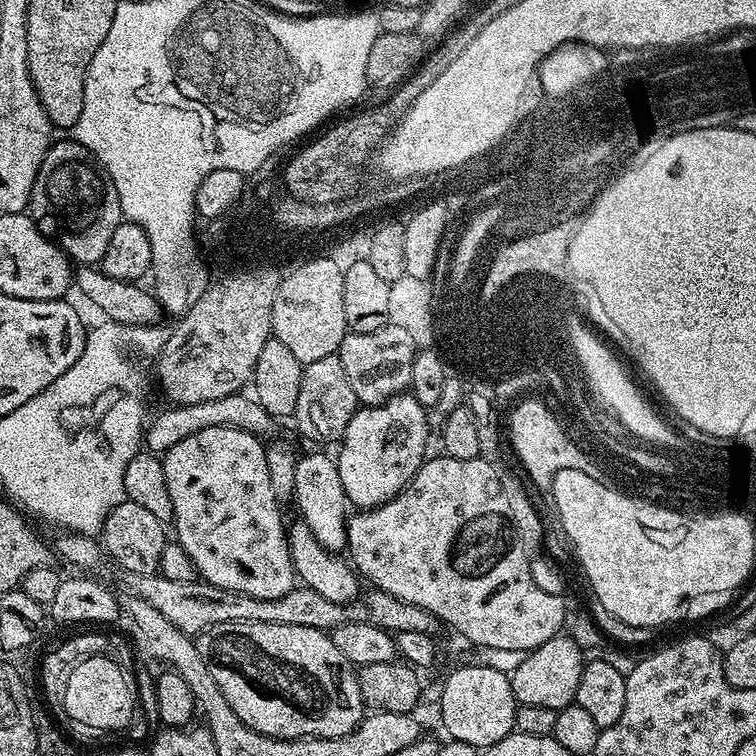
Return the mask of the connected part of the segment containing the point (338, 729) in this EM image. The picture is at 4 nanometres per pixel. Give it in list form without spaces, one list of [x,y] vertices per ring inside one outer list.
[[[222,622],[211,624],[195,637],[200,657],[210,666],[218,690],[230,702],[230,710],[250,730],[279,740],[297,740],[303,736],[334,738],[345,736],[358,727],[366,715],[366,705],[356,677],[357,669],[334,646],[323,628],[282,626],[262,622]]]

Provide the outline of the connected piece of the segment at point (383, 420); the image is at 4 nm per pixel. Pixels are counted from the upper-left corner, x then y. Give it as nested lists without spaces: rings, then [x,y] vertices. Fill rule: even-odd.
[[[411,394],[391,396],[384,404],[357,407],[339,441],[340,456],[335,457],[347,503],[367,510],[394,499],[424,463],[428,434],[428,412]]]

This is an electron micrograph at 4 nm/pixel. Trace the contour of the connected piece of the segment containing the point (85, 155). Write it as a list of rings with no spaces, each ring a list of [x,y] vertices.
[[[71,138],[57,139],[40,167],[38,192],[44,195],[40,204],[52,215],[60,231],[58,242],[69,257],[80,266],[99,265],[106,246],[110,246],[110,238],[114,238],[114,230],[122,222],[124,208],[114,182],[93,160],[92,153]]]

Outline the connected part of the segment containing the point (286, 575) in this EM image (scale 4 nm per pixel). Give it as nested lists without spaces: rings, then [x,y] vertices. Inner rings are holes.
[[[214,426],[206,430],[198,430],[198,434],[190,434],[190,438],[182,438],[182,442],[175,444],[169,452],[163,453],[164,473],[166,474],[166,490],[170,490],[170,502],[172,503],[171,523],[176,524],[174,540],[180,544],[182,550],[191,558],[199,579],[205,584],[213,584],[222,590],[241,592],[254,598],[263,600],[277,600],[282,598],[297,583],[296,571],[292,568],[292,559],[288,549],[288,534],[284,516],[280,513],[282,502],[274,494],[270,484],[269,467],[266,460],[265,445],[261,437],[243,432],[240,428],[227,428],[226,426]]]

